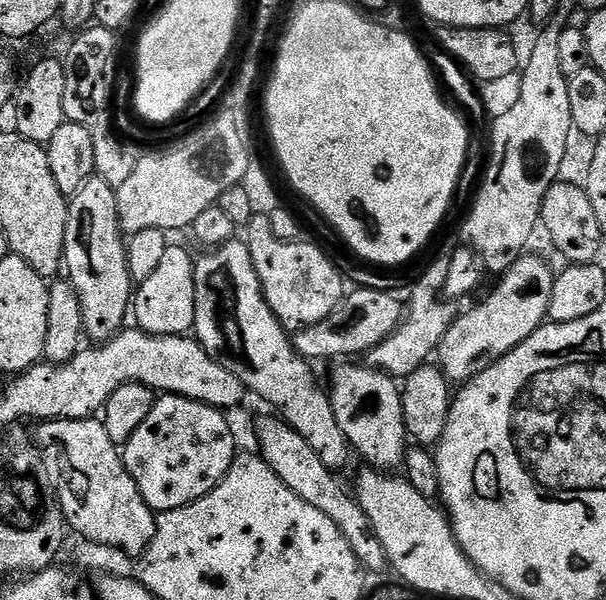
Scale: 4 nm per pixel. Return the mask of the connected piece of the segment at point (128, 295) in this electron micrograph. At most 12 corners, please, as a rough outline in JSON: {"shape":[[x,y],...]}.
{"shape":[[116,189],[70,197],[67,279],[84,335],[126,327],[135,295]]}

